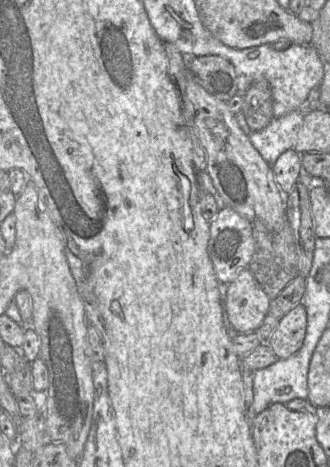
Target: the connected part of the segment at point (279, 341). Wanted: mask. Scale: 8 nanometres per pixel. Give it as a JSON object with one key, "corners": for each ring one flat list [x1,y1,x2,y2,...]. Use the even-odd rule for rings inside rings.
{"corners":[[303,304,296,305,283,315,267,344,277,359,287,359,302,346,307,328,307,313]]}

